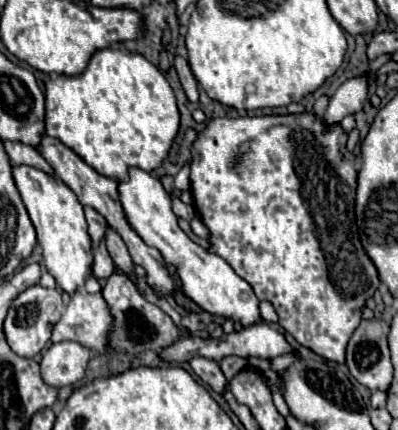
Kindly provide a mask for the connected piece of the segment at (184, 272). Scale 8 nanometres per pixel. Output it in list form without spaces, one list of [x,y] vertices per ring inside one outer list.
[[[139,168],[129,170],[129,180],[119,184],[119,198],[125,210],[125,216],[131,224],[131,228],[153,248],[161,252],[165,262],[169,266],[175,266],[177,276],[181,278],[183,292],[197,302],[203,310],[231,318],[239,322],[241,326],[255,324],[259,316],[259,298],[255,296],[253,288],[235,274],[235,270],[217,254],[209,252],[207,248],[201,248],[195,244],[177,224],[177,216],[171,210],[171,198],[165,192],[161,180],[153,178],[149,172],[143,172]]]

